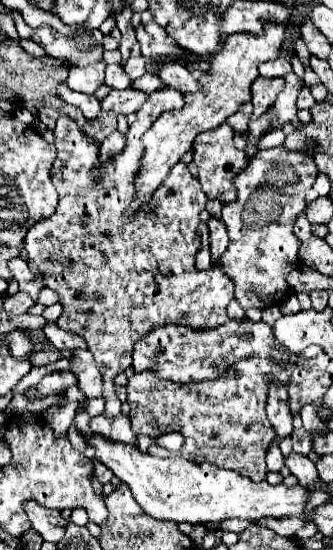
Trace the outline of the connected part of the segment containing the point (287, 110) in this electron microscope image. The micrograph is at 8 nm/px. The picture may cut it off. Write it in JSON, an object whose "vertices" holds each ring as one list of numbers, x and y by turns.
{"vertices":[[294,72,286,74,284,76,286,84,284,84,284,90,278,94,278,100,276,104,266,112,262,114,258,120,250,122,248,128,250,128,250,134,254,136,264,136,264,132,268,128,282,128,284,124,298,124,298,118,296,118,296,98,298,98,298,92,302,90,304,82,300,76,296,76]]}

